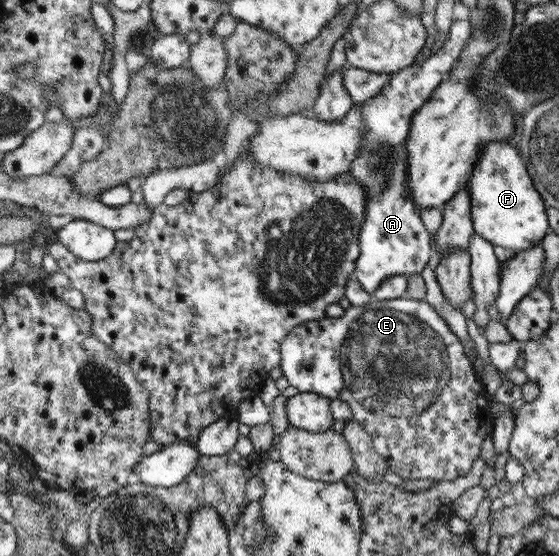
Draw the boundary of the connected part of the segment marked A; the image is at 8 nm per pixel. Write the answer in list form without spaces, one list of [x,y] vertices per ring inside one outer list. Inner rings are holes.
[[[454,20],[451,24],[449,40],[445,42],[441,52],[433,54],[429,60],[425,60],[421,65],[413,63],[407,69],[397,71],[392,79],[384,86],[373,98],[364,103],[362,113],[364,114],[364,123],[366,132],[362,136],[362,146],[349,168],[349,176],[355,182],[362,184],[368,190],[366,196],[366,220],[362,224],[360,233],[360,257],[356,260],[356,272],[354,278],[361,283],[363,290],[371,296],[380,288],[384,279],[393,275],[421,274],[425,266],[433,258],[432,242],[430,234],[423,224],[423,221],[415,214],[415,205],[412,201],[412,194],[408,189],[407,178],[409,178],[408,168],[408,150],[406,150],[405,141],[411,129],[411,120],[413,113],[425,104],[425,101],[431,98],[432,92],[444,81],[450,78],[450,72],[458,62],[459,54],[464,52],[471,35],[473,35],[473,26],[468,20]]]

